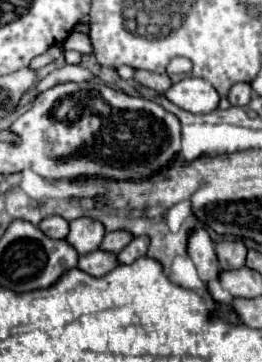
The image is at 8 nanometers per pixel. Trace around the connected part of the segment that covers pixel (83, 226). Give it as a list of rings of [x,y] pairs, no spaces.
[[[83,217],[83,219],[75,219],[69,223],[69,235],[65,237],[65,241],[71,247],[75,247],[79,255],[87,255],[99,249],[103,235],[105,235],[105,229],[99,221]]]

